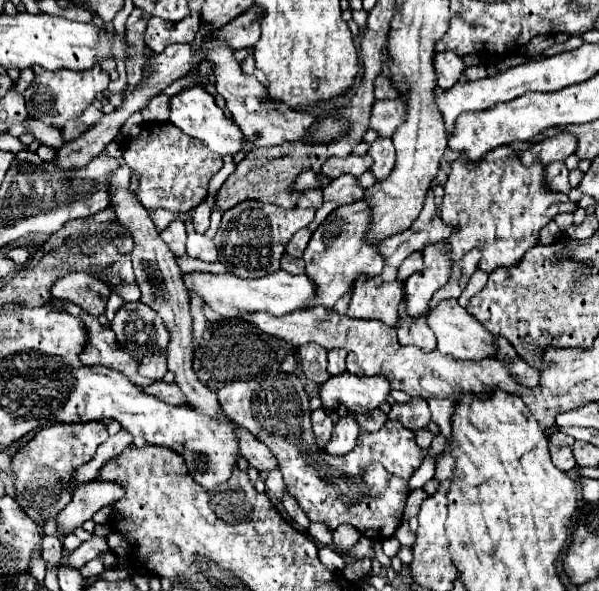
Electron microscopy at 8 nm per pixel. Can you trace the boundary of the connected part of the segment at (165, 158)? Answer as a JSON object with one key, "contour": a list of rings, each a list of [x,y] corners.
{"contour":[[[156,123],[152,125],[144,135],[132,139],[126,149],[124,149],[124,161],[130,169],[140,173],[140,181],[142,181],[142,189],[136,193],[138,201],[146,207],[146,209],[158,209],[164,207],[168,211],[174,213],[184,213],[190,211],[194,207],[198,207],[206,195],[208,195],[208,181],[212,179],[214,173],[218,173],[222,169],[222,161],[214,161],[212,159],[214,153],[210,153],[210,149],[206,149],[206,145],[186,133],[182,133],[178,127],[174,127],[172,123]]]}

